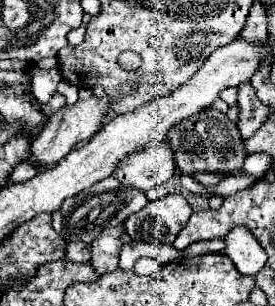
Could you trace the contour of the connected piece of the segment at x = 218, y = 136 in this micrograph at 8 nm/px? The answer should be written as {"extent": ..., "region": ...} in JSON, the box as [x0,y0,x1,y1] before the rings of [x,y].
{"extent":[165,107,245,175],"region":[[[213,107],[201,109],[199,113],[195,113],[195,117],[191,115],[191,119],[187,119],[187,123],[181,123],[179,127],[171,127],[165,143],[169,143],[173,149],[173,159],[177,169],[187,175],[193,175],[197,171],[237,173],[241,171],[245,161],[243,139],[237,131],[237,125],[229,121],[225,113]]]}

